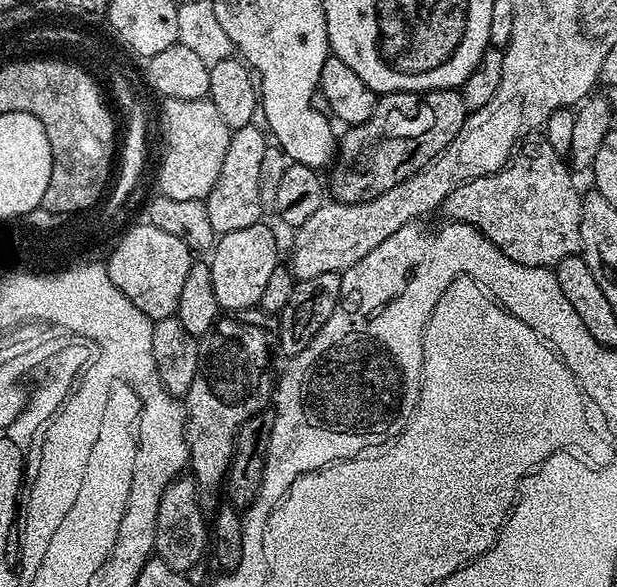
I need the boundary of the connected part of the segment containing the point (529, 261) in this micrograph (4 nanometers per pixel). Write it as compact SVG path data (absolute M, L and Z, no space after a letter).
M543 140L528 142L526 141L512 155L511 161L499 172L479 176L455 188L455 192L447 196L443 214L446 214L444 216L446 219L466 222L468 226L475 227L482 236L491 240L491 244L495 244L504 254L511 256L515 264L553 268L559 260L580 251L582 195L579 190L577 194L577 186L573 183L572 176L569 175L570 167L566 159L557 154L555 148L551 148L551 144Z

